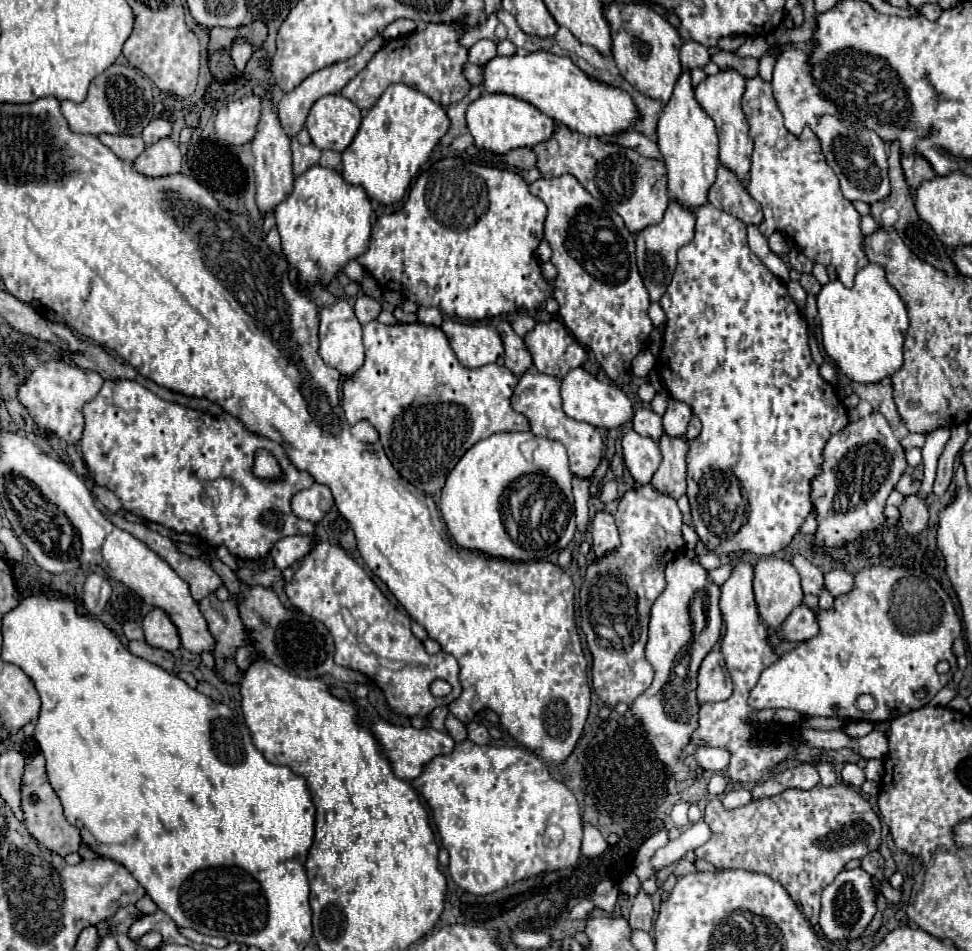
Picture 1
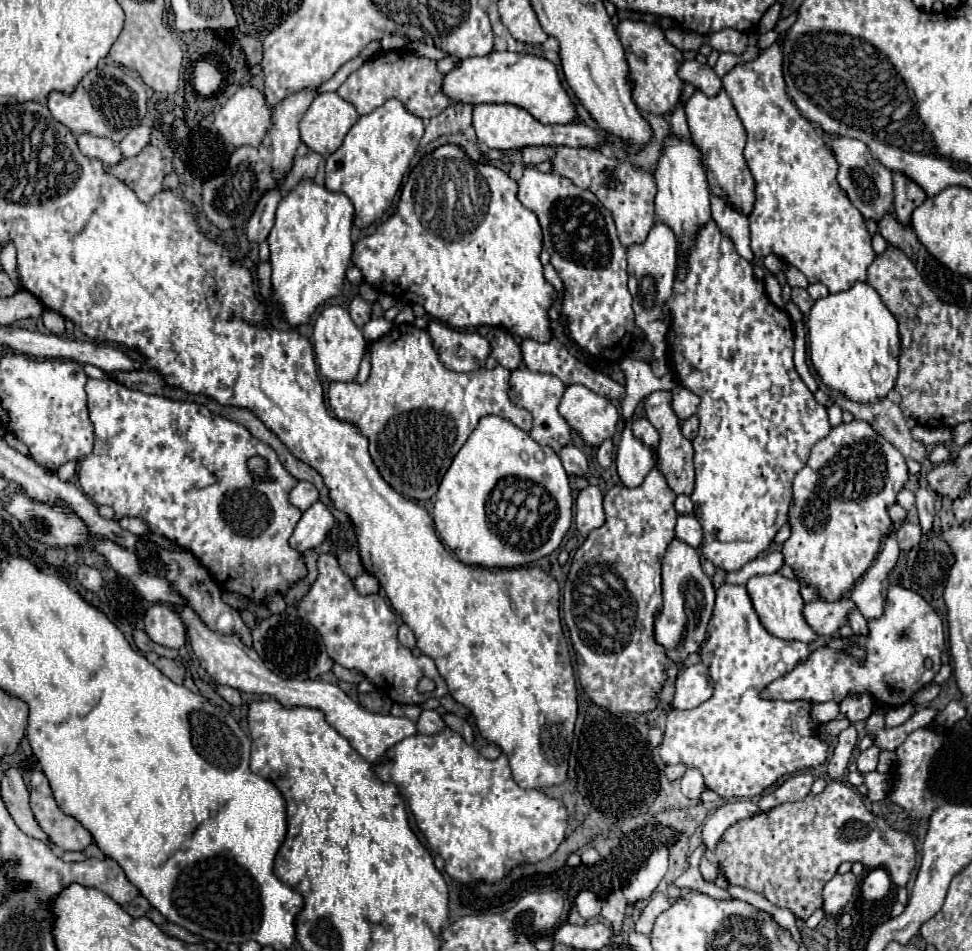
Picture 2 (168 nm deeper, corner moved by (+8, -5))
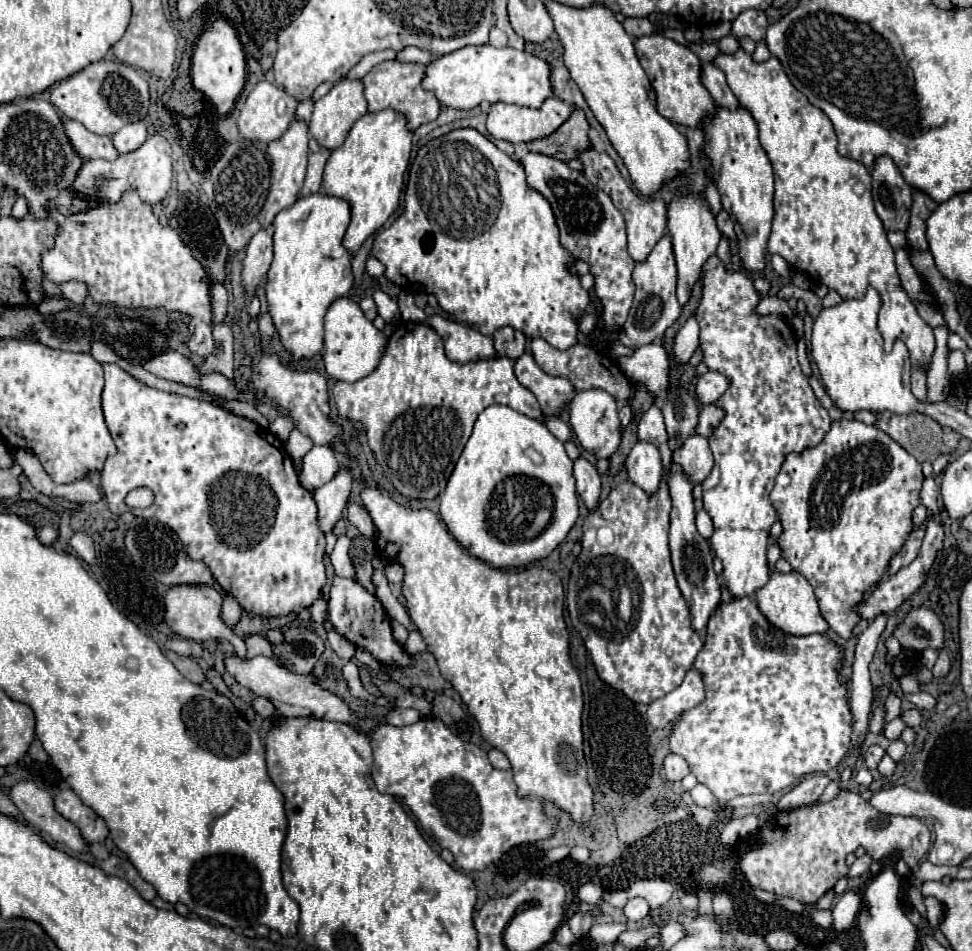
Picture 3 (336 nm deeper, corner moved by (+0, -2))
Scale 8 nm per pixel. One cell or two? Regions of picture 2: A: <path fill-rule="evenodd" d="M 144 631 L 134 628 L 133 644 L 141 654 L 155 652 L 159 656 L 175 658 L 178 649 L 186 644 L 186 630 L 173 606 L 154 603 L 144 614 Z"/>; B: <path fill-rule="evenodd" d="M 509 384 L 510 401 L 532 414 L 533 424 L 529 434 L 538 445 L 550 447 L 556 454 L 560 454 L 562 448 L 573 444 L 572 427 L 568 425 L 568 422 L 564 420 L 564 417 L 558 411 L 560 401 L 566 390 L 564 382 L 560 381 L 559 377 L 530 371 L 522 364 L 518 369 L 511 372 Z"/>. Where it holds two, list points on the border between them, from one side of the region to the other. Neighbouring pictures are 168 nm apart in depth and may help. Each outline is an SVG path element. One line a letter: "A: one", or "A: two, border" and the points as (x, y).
A: two, border (144, 630), (145, 634), (154, 642), (177, 650)
B: one

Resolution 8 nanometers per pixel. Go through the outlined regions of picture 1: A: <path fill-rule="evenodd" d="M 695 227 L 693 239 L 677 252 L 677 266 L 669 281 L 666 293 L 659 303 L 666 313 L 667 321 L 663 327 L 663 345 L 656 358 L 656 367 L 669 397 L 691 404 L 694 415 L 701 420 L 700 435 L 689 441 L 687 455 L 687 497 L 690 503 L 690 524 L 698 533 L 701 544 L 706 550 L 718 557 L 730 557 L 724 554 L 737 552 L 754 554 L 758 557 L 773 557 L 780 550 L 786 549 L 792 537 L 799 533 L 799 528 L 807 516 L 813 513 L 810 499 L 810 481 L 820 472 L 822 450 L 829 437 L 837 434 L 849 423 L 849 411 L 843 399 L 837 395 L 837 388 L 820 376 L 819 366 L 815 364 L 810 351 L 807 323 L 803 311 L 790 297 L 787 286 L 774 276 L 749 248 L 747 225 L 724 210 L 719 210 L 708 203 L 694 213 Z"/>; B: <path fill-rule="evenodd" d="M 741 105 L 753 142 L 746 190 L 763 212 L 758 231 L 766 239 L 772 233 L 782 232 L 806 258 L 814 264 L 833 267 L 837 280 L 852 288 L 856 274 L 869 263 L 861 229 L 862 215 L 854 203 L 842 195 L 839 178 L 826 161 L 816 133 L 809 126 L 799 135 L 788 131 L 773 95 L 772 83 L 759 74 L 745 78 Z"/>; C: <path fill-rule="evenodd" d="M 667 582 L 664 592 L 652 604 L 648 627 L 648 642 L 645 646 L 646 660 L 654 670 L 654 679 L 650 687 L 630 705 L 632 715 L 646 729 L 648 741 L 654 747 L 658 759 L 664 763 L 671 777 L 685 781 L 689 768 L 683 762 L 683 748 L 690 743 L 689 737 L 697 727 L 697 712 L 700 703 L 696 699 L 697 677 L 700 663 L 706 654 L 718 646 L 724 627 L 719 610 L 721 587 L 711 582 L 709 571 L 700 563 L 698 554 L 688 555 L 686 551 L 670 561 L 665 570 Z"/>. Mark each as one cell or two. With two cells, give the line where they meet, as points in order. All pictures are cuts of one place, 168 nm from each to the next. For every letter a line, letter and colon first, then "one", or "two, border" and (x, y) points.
A: one
B: one
C: one

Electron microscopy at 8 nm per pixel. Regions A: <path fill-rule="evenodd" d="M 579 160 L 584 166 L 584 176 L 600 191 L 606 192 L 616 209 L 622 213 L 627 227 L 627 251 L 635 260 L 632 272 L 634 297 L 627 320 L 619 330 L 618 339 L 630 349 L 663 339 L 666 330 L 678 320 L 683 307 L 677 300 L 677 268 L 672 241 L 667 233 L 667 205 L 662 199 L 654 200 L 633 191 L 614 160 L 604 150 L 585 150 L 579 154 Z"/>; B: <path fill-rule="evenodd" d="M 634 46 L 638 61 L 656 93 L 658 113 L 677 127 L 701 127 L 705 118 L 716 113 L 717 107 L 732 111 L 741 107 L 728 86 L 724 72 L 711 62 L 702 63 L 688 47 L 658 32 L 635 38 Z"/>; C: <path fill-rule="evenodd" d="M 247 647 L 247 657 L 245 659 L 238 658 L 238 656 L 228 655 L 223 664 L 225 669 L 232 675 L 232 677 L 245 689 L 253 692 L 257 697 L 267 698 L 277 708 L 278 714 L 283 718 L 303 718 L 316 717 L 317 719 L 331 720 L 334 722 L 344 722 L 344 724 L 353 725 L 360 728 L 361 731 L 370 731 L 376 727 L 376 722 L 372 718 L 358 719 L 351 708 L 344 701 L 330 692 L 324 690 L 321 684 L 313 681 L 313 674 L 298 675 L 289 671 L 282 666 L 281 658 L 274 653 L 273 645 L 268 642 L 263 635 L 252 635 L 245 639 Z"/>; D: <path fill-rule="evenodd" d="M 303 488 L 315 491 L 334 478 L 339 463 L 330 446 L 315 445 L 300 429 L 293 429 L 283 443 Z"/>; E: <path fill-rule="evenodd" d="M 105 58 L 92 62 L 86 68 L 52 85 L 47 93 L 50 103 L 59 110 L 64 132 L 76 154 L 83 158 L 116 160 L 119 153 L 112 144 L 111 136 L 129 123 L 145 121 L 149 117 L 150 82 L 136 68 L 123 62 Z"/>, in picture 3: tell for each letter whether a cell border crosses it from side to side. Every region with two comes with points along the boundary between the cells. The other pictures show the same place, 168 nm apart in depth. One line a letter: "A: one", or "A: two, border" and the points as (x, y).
A: two, border (667, 233), (653, 246), (645, 260), (635, 263)
B: two, border (703, 63), (700, 67), (701, 83), (717, 106)
C: two, border (246, 658), (265, 655), (280, 664)
D: two, border (315, 445), (303, 456), (299, 474)
E: two, border (61, 115), (79, 121), (95, 133), (110, 137)

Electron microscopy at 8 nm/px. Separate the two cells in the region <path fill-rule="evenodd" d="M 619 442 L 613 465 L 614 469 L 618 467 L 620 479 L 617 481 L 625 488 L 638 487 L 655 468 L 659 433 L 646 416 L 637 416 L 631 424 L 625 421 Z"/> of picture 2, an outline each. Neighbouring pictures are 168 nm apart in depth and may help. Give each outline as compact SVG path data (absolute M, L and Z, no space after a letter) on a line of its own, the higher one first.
M646 416L634 417L631 429L636 439L642 441L646 447L655 452L656 448L658 448L660 437L658 431L654 429L651 421L648 421Z
M625 421L624 430L619 438L617 451L614 453L614 469L618 467L618 483L625 488L635 488L642 484L648 473L655 468L655 452L642 441L634 437L631 424Z

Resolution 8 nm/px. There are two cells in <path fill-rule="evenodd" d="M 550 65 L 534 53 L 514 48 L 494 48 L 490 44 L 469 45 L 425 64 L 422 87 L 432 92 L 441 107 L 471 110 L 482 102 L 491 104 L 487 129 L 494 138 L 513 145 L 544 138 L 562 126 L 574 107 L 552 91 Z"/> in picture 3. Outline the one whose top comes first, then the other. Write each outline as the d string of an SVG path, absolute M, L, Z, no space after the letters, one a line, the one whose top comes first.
M490 44L469 45L425 64L422 87L432 92L441 107L471 110L482 102L504 102L530 108L540 108L546 98L554 95L550 81L550 65L534 53L514 48L494 48Z
M557 96L546 98L540 108L517 106L516 104L506 104L504 102L496 102L491 104L491 107L490 112L487 114L489 134L492 134L494 138L507 140L513 145L533 142L533 140L552 134L570 118L574 109L573 106L561 100L561 98L557 98Z

